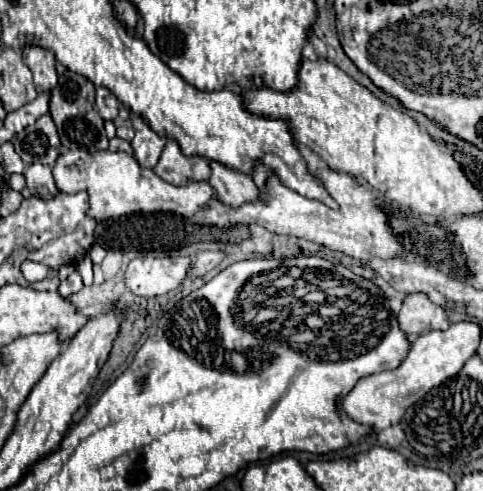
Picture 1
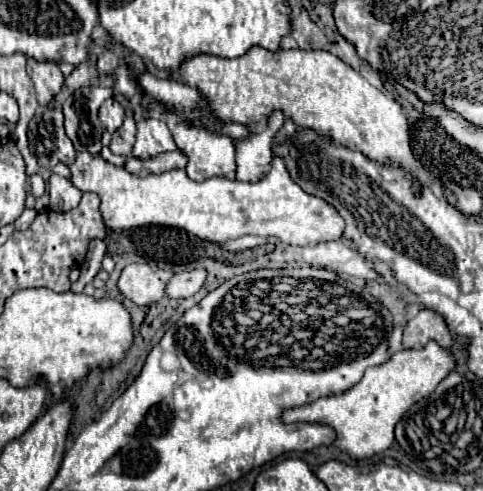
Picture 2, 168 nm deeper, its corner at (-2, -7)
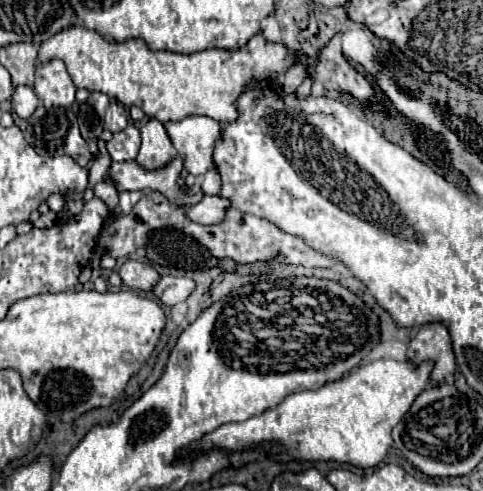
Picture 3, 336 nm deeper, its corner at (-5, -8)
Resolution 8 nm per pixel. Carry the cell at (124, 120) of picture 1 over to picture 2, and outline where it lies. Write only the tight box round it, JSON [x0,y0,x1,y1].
[110,117,136,157]

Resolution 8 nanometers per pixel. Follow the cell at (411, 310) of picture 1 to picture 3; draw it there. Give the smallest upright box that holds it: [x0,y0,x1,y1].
[407,324,457,384]

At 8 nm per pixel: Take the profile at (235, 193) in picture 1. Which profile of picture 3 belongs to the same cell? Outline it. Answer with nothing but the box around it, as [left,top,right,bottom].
[165,116,221,176]

